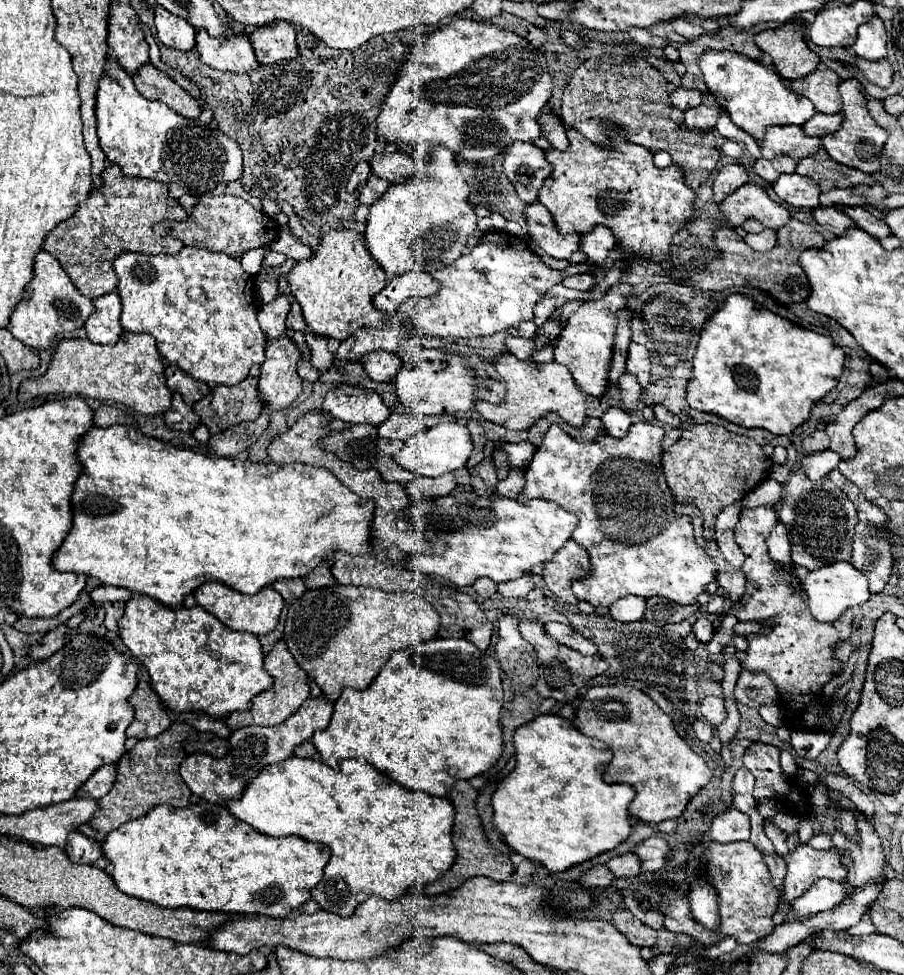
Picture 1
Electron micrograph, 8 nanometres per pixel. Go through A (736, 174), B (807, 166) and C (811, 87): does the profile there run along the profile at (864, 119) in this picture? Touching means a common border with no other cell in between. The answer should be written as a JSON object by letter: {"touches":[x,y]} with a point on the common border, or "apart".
{"A":"apart","B":{"touches":[845,164]},"C":{"touches":[840,96]}}

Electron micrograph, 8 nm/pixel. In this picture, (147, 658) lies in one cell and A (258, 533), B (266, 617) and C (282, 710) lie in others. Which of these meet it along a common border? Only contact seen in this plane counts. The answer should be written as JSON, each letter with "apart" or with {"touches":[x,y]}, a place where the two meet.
{"A":{"touches":[157,600]},"B":{"touches":[224,624]},"C":{"touches":[257,694]}}

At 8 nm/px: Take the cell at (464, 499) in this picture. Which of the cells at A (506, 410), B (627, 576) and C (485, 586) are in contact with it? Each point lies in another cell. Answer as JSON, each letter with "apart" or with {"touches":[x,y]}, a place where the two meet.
{"A":"apart","B":{"touches":[560,506]},"C":{"touches":[484,577]}}

